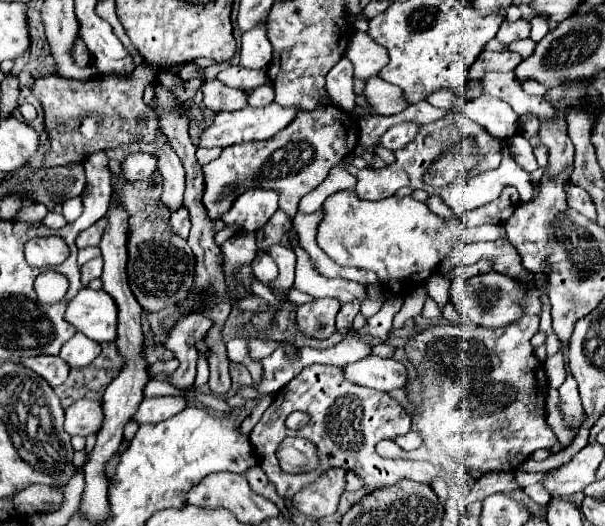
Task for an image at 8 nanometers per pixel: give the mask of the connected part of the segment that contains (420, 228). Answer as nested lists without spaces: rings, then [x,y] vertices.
[[[341,190],[329,196],[323,208],[325,208],[325,220],[321,222],[321,228],[317,232],[317,244],[321,246],[321,250],[339,266],[355,266],[375,272],[381,284],[385,284],[397,296],[399,294],[407,296],[417,286],[421,286],[421,282],[427,280],[431,272],[435,272],[441,260],[449,256],[451,242],[467,238],[467,226],[461,220],[457,220],[457,224],[445,224],[437,214],[433,214],[427,208],[427,204],[417,202],[411,196],[405,198],[391,196],[385,200],[371,202],[371,200],[359,200],[357,196],[353,196],[351,190]]]

